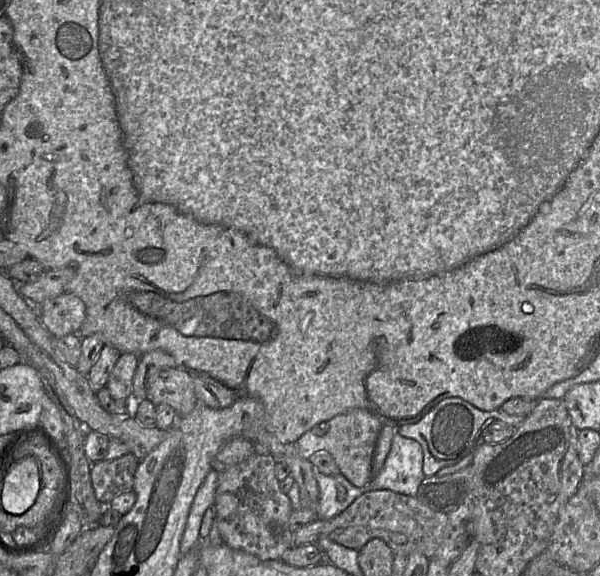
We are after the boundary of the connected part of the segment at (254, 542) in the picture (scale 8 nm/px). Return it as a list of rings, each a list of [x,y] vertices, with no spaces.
[[[255,452],[250,458],[228,467],[218,475],[213,509],[223,543],[261,560],[280,560],[294,546],[288,521],[293,508],[288,494],[280,490],[275,459],[268,453]]]

